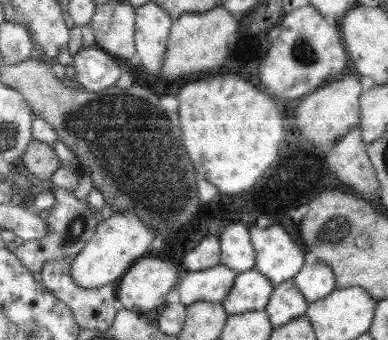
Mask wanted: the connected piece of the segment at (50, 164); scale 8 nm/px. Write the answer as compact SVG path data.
M34 139L22 156L21 163L27 173L49 184L52 175L62 167L62 160L50 143Z

